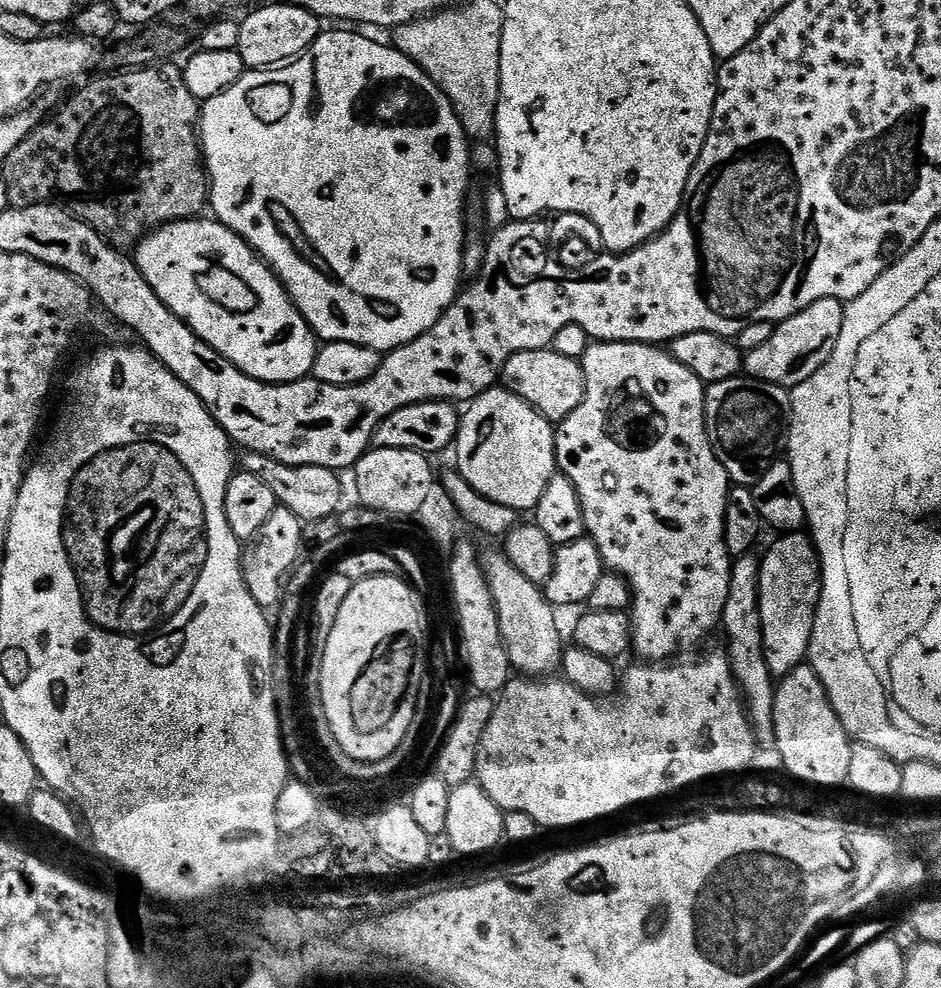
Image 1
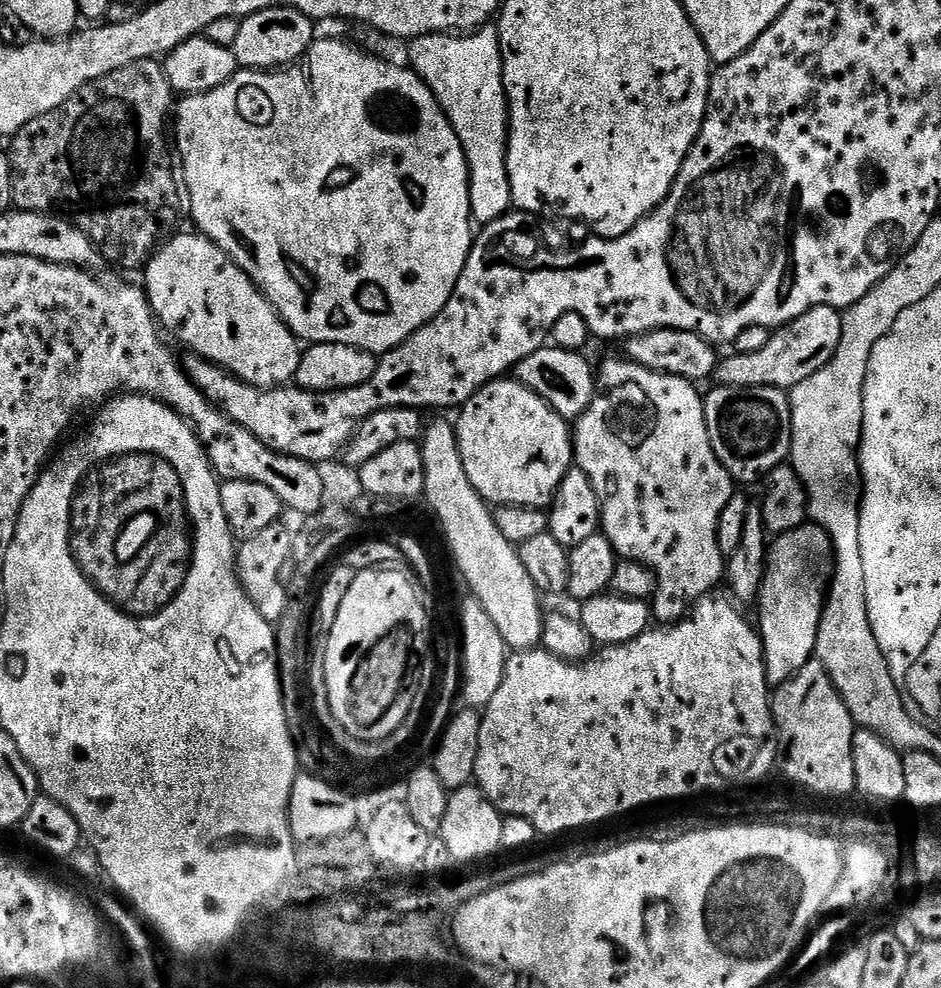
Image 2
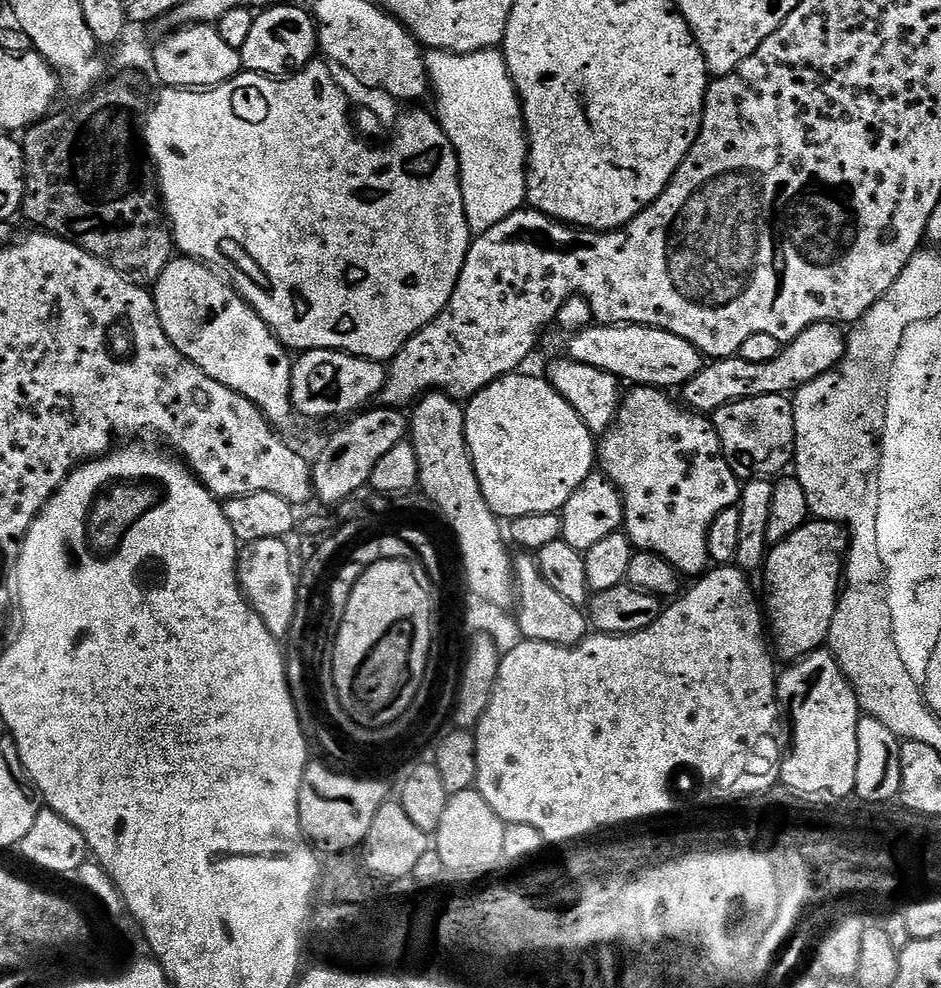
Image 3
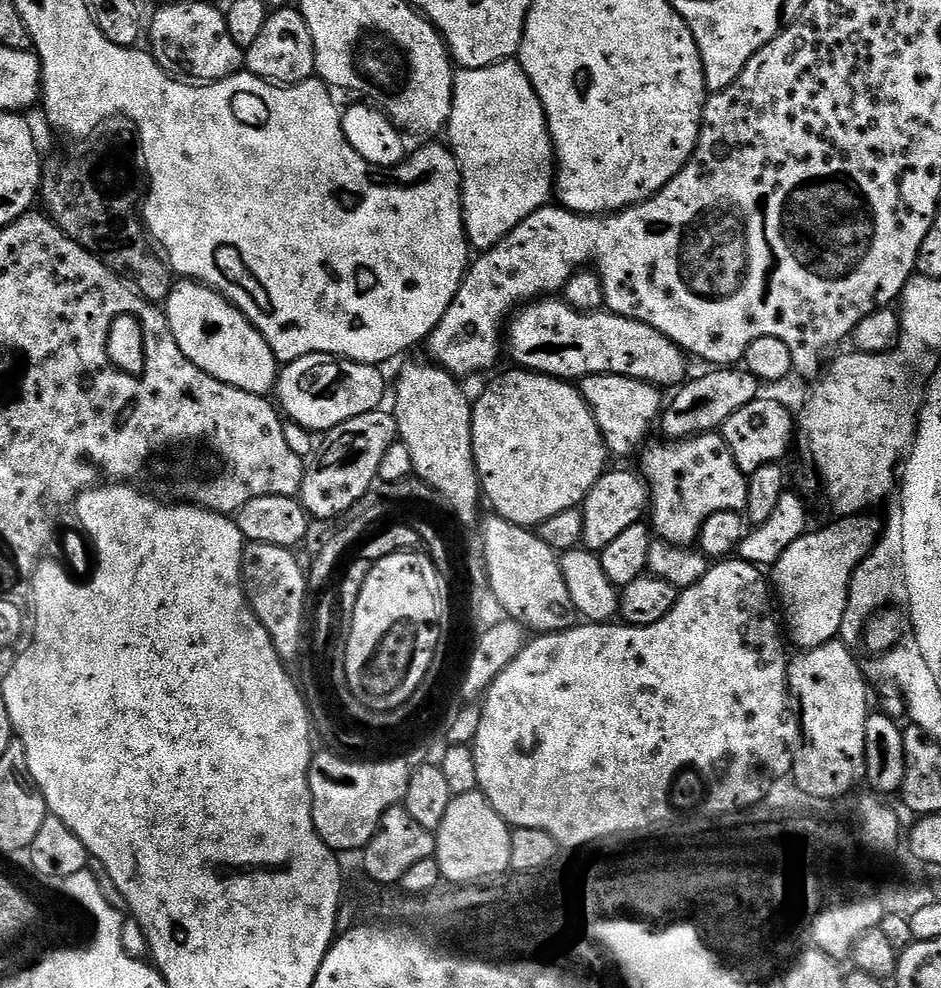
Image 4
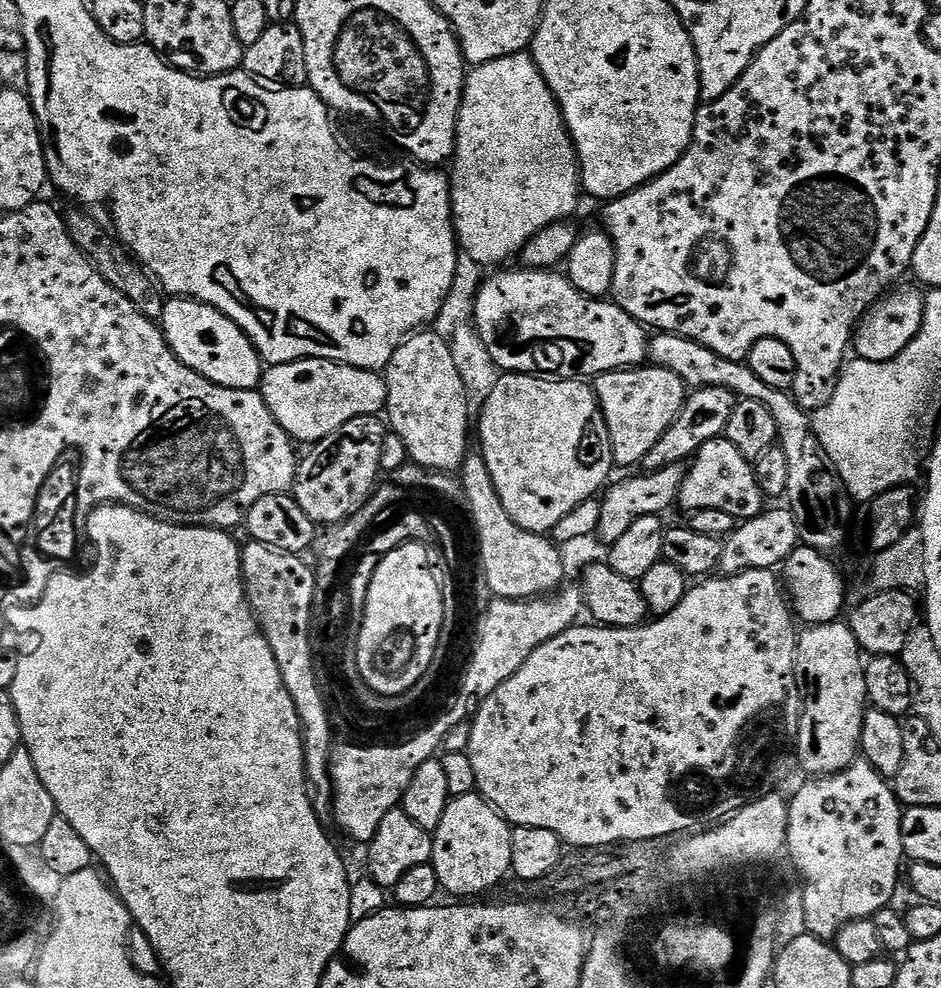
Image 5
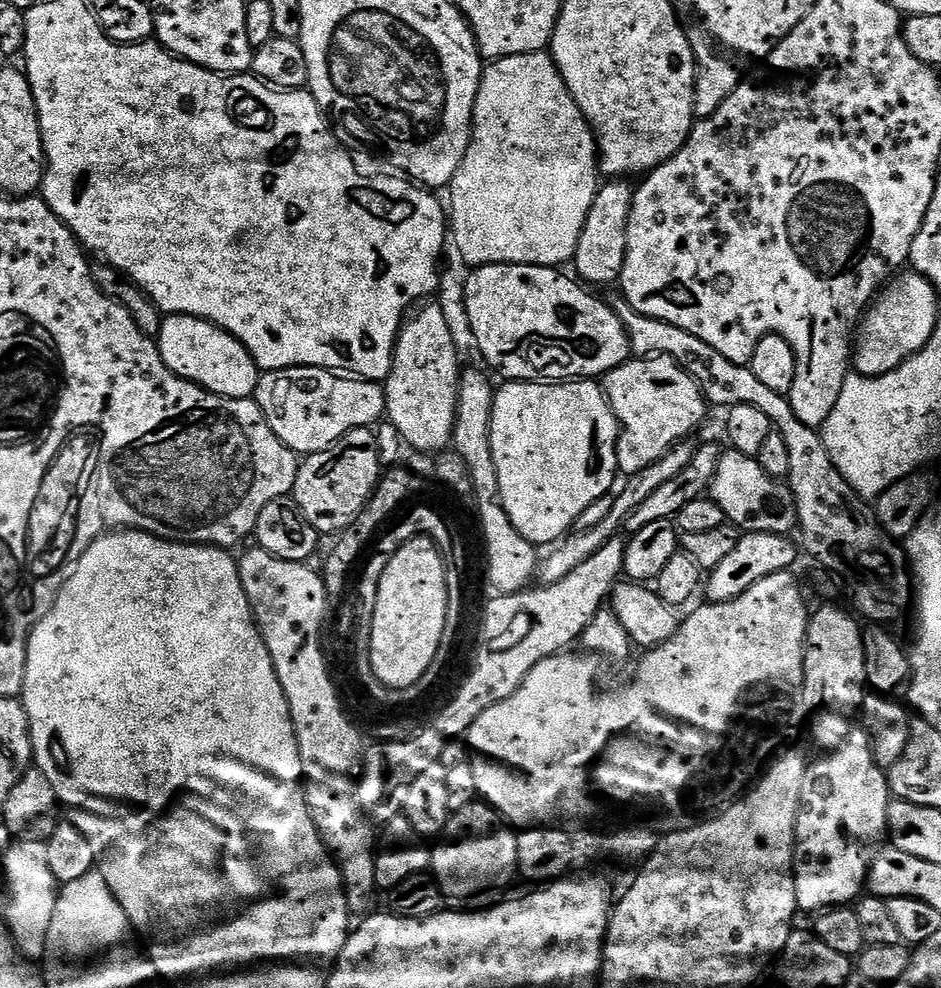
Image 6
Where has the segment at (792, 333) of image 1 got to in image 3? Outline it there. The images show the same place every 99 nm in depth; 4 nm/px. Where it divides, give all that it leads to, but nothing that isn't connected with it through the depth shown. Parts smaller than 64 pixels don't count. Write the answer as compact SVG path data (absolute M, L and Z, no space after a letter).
M820 322L798 334L796 340L787 341L781 347L778 358L770 362L746 362L739 355L730 356L727 360L712 360L705 363L700 372L690 378L690 382L684 384L683 403L691 411L711 414L730 402L755 396L795 393L796 389L806 386L806 382L826 374L826 370L830 370L844 357L845 339L846 332L841 325Z

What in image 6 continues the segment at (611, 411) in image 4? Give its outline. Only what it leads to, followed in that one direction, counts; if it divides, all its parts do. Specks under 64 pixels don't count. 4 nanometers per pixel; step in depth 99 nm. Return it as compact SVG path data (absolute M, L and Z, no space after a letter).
M650 356L647 358L629 358L619 364L614 370L602 377L604 394L608 405L620 423L620 438L616 446L616 467L625 477L633 476L638 470L646 470L650 462L656 462L678 443L687 441L688 436L704 420L704 415L710 411L710 405L704 399L702 390L690 374L680 367L669 356Z

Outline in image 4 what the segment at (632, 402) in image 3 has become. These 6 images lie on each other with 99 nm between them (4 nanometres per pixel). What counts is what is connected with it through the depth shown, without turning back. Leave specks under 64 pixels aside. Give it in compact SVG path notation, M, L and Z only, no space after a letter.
M716 432L663 443L649 443L639 457L639 471L650 489L650 528L661 540L692 546L699 541L702 522L710 514L718 514L718 510L743 513L747 509L748 478L734 462L723 435Z

